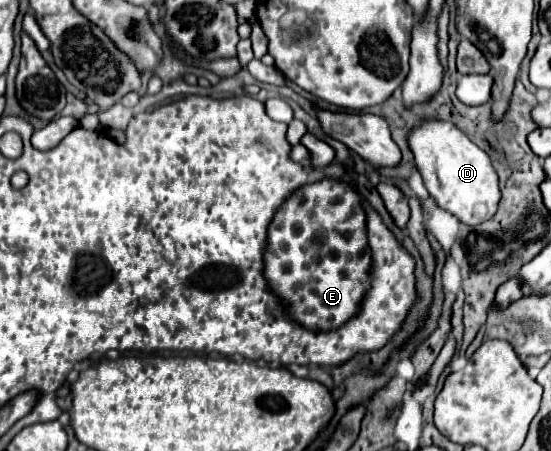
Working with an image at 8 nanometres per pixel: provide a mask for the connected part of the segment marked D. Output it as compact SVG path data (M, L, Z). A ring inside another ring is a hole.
M421 120L421 124L411 128L407 142L415 156L415 166L423 176L423 184L439 208L455 214L469 226L477 226L495 214L501 198L497 174L489 156L459 132L459 128L445 120Z

